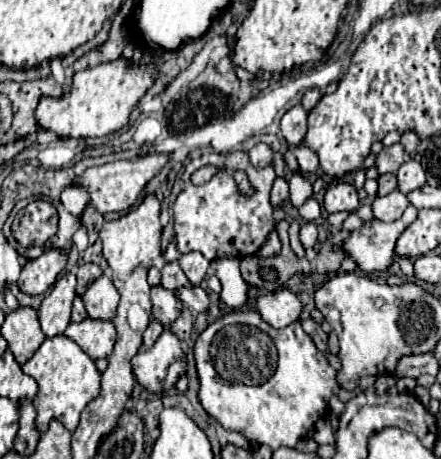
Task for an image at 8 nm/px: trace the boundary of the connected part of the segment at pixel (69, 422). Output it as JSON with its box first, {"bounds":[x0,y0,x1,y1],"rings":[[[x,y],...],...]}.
{"bounds":[23,335,101,433],"rings":[[[65,335],[45,339],[41,347],[35,351],[35,355],[23,365],[23,373],[31,375],[39,385],[39,391],[33,401],[37,409],[35,425],[39,433],[45,433],[49,429],[51,419],[59,419],[69,431],[75,431],[81,411],[87,407],[89,401],[93,401],[99,395],[101,387],[101,375],[97,373],[95,363],[79,349],[77,343],[73,343]]]}

